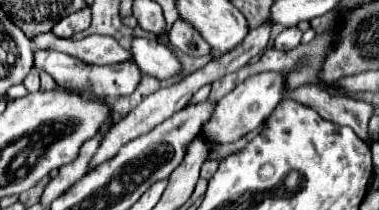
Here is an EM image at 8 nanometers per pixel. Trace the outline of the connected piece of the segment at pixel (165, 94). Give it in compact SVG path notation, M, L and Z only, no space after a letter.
M266 21L266 23L262 23L260 27L256 27L256 29L252 29L252 31L248 33L248 39L244 39L244 45L240 45L240 49L236 49L236 51L232 51L232 53L228 53L228 55L216 55L216 57L214 57L212 61L208 61L204 67L200 67L200 69L196 69L194 73L182 77L182 79L180 79L178 83L174 83L172 87L166 87L166 89L160 89L160 91L148 95L148 97L146 97L138 107L134 107L124 119L120 119L118 123L114 123L114 125L110 127L110 131L104 135L104 141L100 143L100 147L98 147L98 151L96 151L96 157L92 157L88 169L90 169L90 171L96 169L98 165L102 165L102 163L108 161L110 157L114 157L114 155L120 151L120 147L124 147L128 141L132 141L132 139L136 139L136 137L140 137L140 135L144 135L144 133L150 133L156 125L160 125L162 121L166 121L168 117L172 117L176 111L184 109L186 103L190 101L190 97L192 97L200 87L216 81L216 79L220 79L220 77L224 77L224 75L228 75L228 73L234 73L234 71L242 69L252 57L256 57L260 51L266 49L268 39L270 39L270 33L272 33L272 23Z

